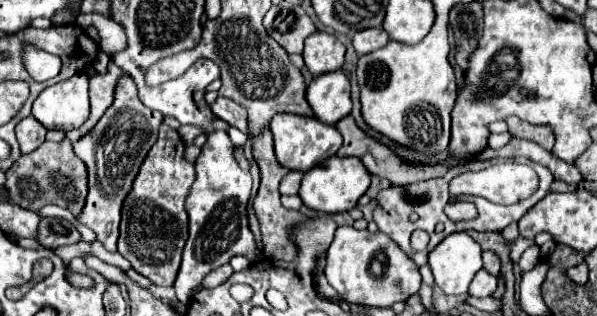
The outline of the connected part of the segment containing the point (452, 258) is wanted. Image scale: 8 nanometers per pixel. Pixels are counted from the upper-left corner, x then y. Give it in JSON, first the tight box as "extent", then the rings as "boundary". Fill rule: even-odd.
{"extent":[428,233,482,295],"boundary":[[[452,233],[428,255],[428,265],[436,285],[446,295],[464,295],[478,269],[482,269],[482,249],[466,233]]]}

